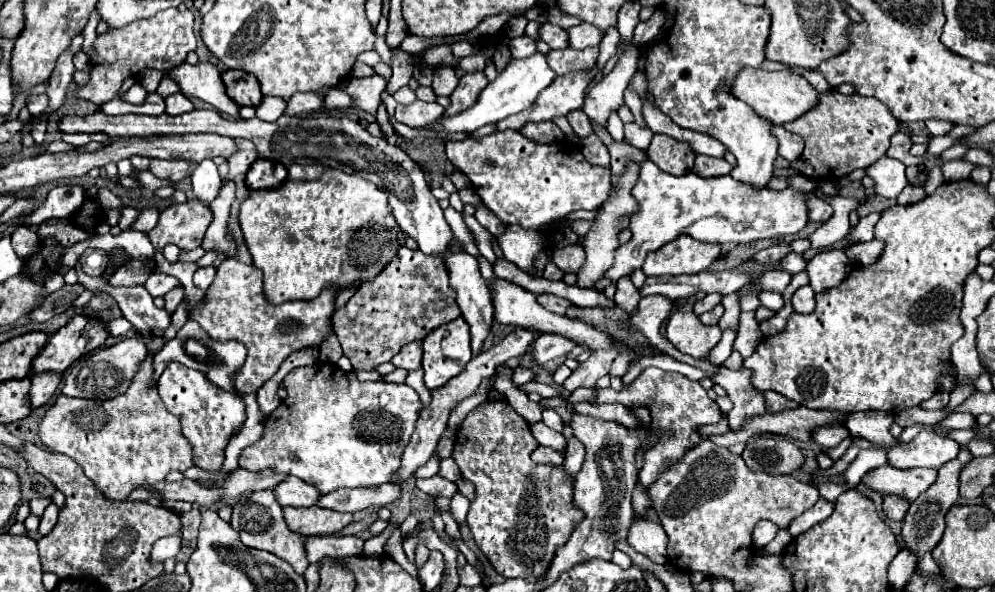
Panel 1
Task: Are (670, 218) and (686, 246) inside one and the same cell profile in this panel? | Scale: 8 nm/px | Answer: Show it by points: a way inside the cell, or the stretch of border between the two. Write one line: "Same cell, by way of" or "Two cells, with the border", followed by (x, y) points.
Two cells, with the border (642, 268), (648, 253), (657, 251), (660, 247), (667, 245), (670, 241), (677, 239), (683, 234), (692, 236), (698, 241), (720, 244), (725, 250)

